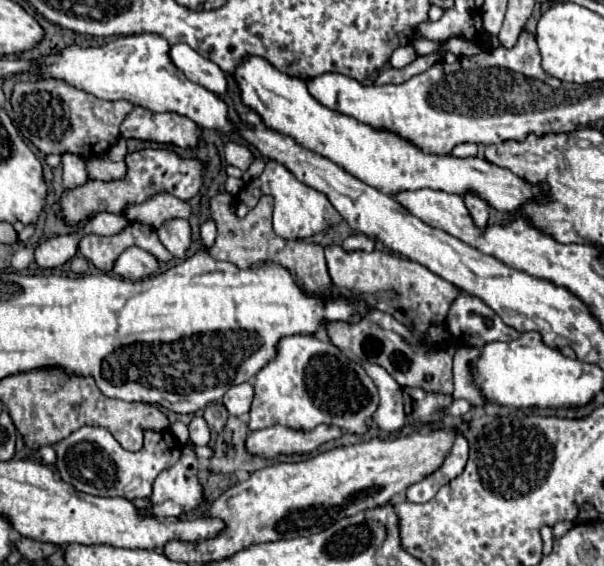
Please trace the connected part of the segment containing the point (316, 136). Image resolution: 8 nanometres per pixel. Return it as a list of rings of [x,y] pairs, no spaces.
[[[249,57],[247,61],[243,61],[235,73],[233,73],[239,89],[241,89],[241,99],[247,107],[255,109],[267,127],[283,133],[283,135],[291,135],[299,145],[327,157],[329,161],[337,163],[339,167],[343,167],[347,173],[351,173],[353,177],[361,179],[363,183],[379,189],[381,193],[387,195],[395,195],[397,191],[415,191],[415,189],[439,189],[445,193],[455,193],[455,195],[481,195],[481,199],[487,201],[487,205],[495,207],[497,211],[515,211],[517,207],[521,207],[529,197],[539,197],[545,191],[545,185],[529,185],[523,179],[519,179],[517,175],[513,175],[509,169],[497,167],[481,157],[453,157],[453,155],[433,155],[433,153],[425,153],[421,151],[417,145],[409,143],[407,139],[399,137],[397,133],[389,131],[389,129],[375,129],[369,127],[367,123],[361,123],[353,117],[341,115],[325,105],[321,105],[317,99],[313,99],[313,95],[309,95],[307,91],[307,83],[303,79],[297,77],[289,77],[281,71],[277,71],[273,65],[269,65],[265,59],[261,57]]]

